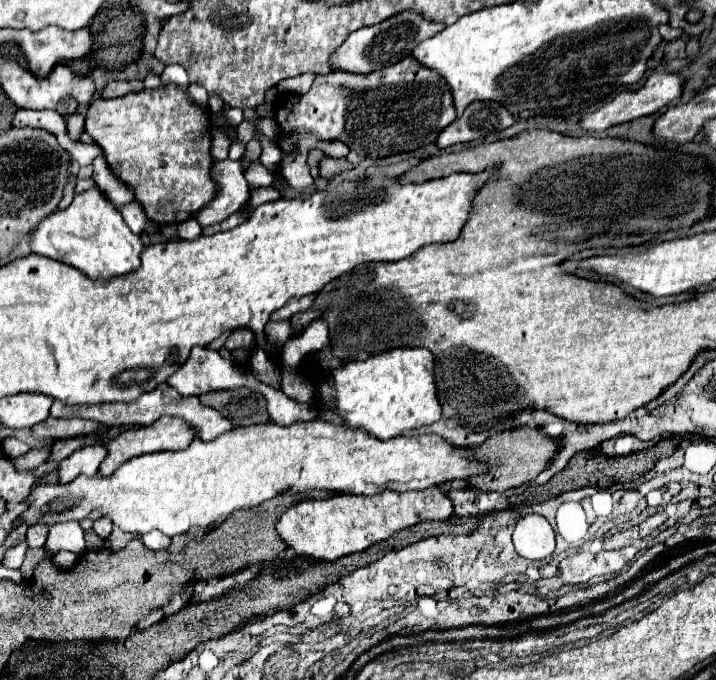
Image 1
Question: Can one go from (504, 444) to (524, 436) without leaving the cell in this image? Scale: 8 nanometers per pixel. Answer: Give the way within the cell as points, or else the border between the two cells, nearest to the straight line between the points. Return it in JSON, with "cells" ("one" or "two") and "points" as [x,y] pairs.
{"cells":"one","points":[[514,439]]}

